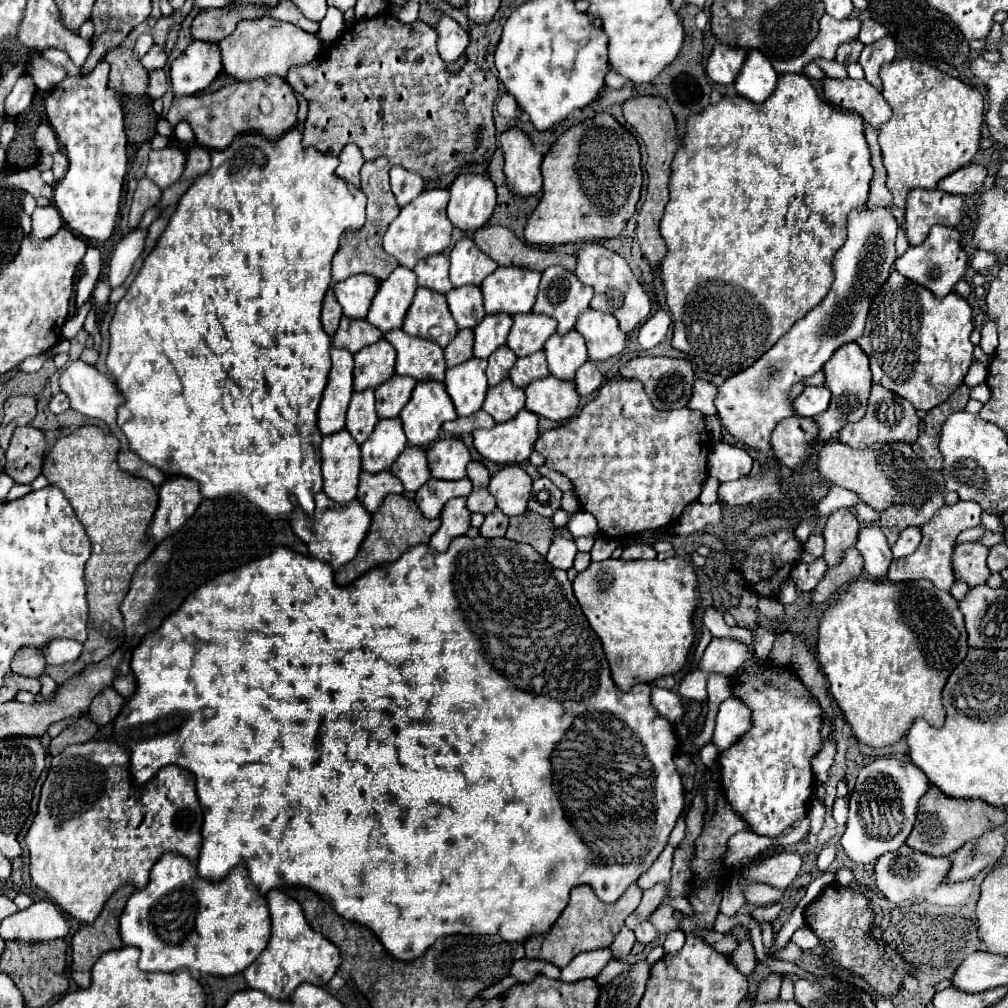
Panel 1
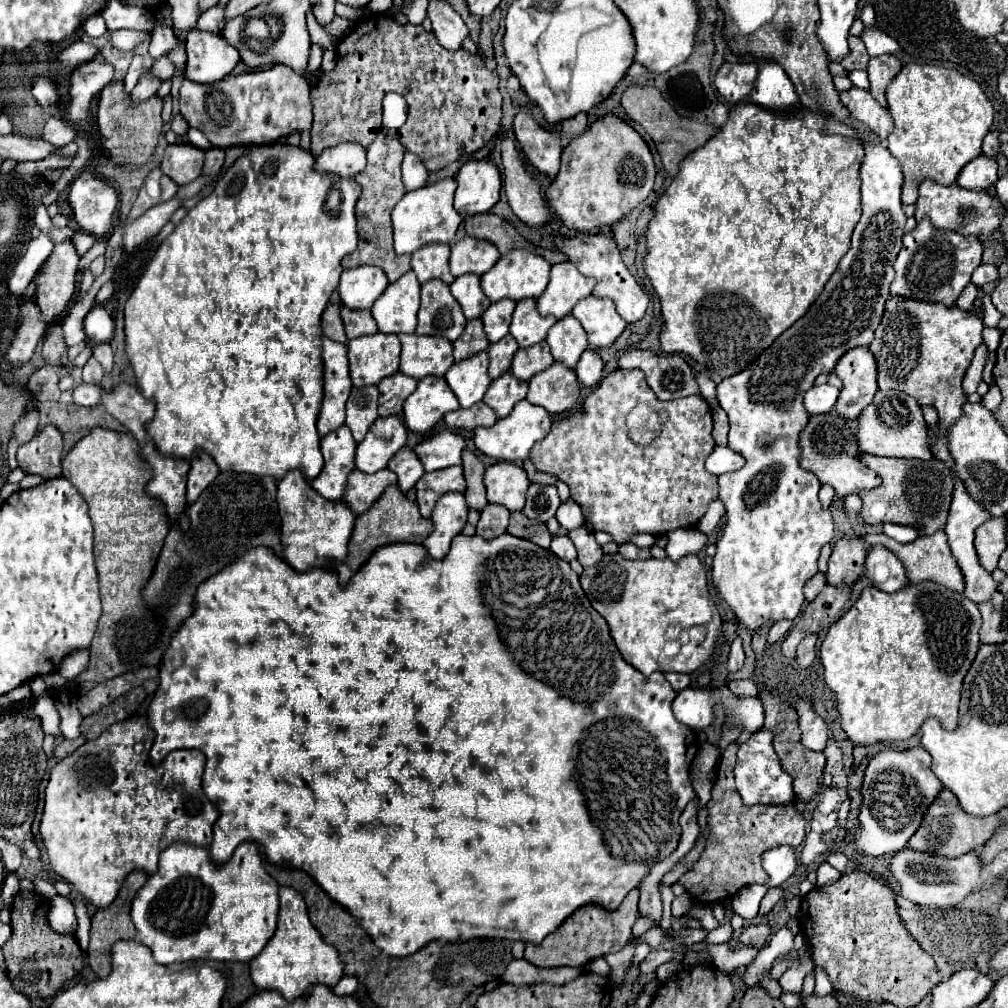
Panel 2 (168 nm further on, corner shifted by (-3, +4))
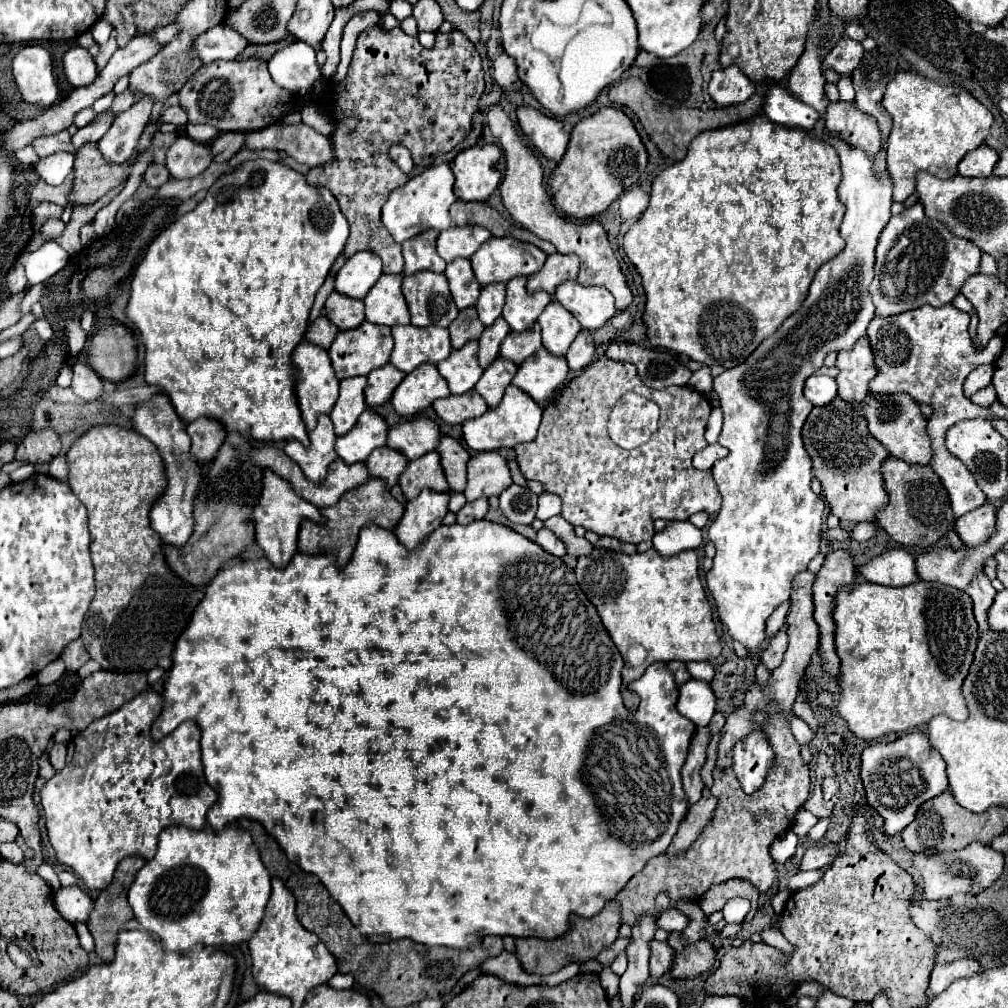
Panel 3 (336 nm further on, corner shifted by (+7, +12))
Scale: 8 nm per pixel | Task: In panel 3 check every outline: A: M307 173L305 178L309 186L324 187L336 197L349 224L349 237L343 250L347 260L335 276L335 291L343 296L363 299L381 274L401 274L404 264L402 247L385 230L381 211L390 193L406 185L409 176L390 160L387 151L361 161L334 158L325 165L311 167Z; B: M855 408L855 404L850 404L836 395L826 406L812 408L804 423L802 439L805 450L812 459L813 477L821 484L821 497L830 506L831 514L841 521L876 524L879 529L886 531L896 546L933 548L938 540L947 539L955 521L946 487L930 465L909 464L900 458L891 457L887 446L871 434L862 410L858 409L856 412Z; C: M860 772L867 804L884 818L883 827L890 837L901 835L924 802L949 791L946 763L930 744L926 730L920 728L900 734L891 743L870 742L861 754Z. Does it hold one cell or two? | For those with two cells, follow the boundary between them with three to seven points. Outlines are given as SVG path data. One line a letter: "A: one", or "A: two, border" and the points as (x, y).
A: two, border (346, 258), (358, 251), (369, 249), (380, 259), (383, 273)
B: two, border (890, 457), (880, 469), (887, 493), (887, 503), (877, 514), (876, 523)
C: one

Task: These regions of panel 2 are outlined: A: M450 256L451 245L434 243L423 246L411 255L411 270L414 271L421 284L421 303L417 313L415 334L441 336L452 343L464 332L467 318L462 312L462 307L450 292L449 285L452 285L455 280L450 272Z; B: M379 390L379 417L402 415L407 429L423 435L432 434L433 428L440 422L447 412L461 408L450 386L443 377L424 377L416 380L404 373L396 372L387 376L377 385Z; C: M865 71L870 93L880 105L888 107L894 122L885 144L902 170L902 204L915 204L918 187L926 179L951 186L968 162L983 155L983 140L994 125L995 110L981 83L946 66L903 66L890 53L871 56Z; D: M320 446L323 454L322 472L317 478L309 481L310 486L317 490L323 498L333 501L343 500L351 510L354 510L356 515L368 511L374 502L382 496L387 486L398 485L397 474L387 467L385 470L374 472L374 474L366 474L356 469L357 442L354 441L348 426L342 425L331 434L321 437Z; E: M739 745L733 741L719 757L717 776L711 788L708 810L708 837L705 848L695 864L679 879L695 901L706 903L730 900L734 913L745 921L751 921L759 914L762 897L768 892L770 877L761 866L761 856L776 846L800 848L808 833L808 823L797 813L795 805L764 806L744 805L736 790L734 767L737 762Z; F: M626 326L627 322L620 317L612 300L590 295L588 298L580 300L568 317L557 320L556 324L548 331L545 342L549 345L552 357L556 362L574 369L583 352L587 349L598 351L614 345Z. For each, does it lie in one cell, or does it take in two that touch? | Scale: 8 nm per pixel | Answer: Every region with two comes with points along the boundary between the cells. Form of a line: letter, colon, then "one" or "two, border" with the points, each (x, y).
A: two, border (421, 284), (432, 278), (441, 279), (449, 284)
B: two, border (419, 380), (416, 387), (403, 402), (402, 414)
C: two, border (903, 66), (885, 87), (884, 95), (887, 106)
D: two, border (355, 469), (347, 476), (342, 499)
E: two, border (767, 886), (762, 883), (745, 885), (729, 899)
F: two, border (572, 313), (585, 332), (589, 348)

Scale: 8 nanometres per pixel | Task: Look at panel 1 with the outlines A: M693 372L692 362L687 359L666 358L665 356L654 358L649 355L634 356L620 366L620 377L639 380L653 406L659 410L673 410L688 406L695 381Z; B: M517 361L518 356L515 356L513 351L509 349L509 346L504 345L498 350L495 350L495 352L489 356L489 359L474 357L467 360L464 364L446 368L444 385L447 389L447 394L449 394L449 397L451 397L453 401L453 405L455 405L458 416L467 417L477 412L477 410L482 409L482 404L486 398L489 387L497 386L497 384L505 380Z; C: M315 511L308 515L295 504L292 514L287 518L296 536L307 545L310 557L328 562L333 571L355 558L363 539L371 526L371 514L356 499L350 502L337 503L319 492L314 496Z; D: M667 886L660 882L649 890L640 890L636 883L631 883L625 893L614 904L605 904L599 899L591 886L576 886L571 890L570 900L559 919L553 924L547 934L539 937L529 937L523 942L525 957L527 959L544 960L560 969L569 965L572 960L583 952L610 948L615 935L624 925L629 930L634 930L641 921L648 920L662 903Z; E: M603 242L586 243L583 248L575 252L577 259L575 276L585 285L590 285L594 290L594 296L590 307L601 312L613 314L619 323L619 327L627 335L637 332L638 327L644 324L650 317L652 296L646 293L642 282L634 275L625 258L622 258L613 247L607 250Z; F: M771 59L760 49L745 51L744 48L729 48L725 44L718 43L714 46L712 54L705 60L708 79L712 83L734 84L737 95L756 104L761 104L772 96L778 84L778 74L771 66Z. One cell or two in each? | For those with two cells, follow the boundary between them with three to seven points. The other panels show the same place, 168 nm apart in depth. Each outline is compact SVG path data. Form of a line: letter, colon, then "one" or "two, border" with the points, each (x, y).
A: one
B: two, border (488, 359), (485, 377), (490, 386)
C: one
D: two, border (642, 891), (640, 902), (623, 922), (624, 924)
E: one
F: two, border (748, 51), (741, 67), (734, 83)

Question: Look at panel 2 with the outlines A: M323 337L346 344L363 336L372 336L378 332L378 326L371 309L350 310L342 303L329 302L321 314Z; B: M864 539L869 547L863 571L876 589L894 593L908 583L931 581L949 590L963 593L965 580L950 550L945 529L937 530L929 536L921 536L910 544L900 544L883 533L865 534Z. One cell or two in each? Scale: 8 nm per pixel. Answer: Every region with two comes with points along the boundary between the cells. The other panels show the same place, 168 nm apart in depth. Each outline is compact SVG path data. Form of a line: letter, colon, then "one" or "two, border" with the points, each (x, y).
A: two, border (343, 307), (340, 310), (340, 316), (347, 340)
B: two, border (869, 545), (874, 542), (883, 543), (902, 564), (904, 575), (908, 582)

